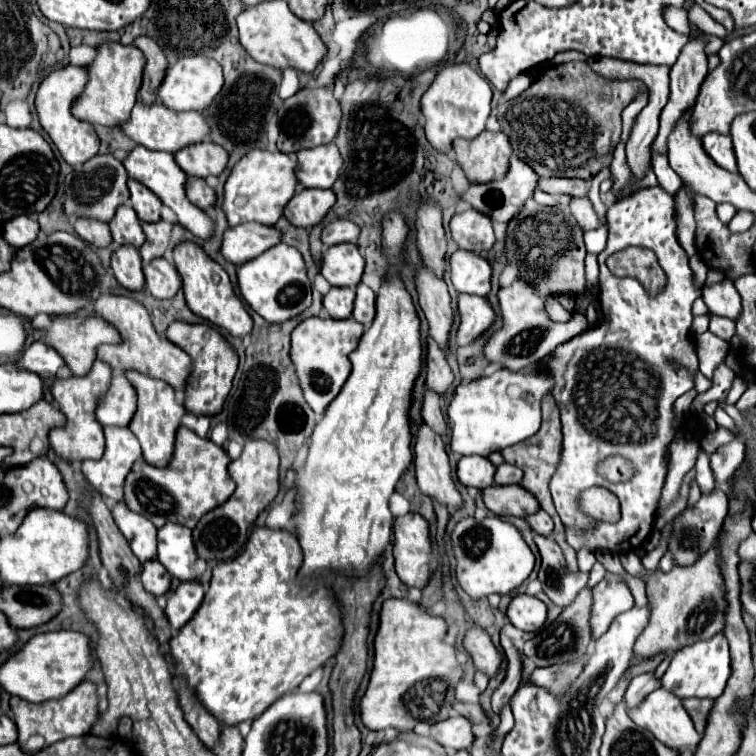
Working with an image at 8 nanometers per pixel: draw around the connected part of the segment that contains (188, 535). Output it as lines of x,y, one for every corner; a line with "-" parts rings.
172,522
164,524
158,530
158,560
174,578
182,582
196,580
192,566
198,560
198,554
192,542
192,530

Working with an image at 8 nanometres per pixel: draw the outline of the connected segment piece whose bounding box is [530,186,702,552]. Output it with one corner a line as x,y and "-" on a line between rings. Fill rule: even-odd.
656,186
656,188
644,188
628,198
614,202
608,208
608,242
606,242
606,248
598,254
598,266
600,266
598,300
604,320
596,326
598,328
586,330
592,334
578,334
570,342
560,344
550,356
540,360
538,366
532,366
530,372
538,374
540,370
544,370
544,374
548,374
554,380
550,394
560,408
564,450
562,450
560,466
550,480
550,492
552,492
556,508
580,510
578,506
580,494
590,486
602,486
602,488
608,488
610,492
616,492
620,506
622,506
622,518
616,524
596,522
596,528
592,532
578,532
578,530
568,528
566,530
568,544
572,544
574,550
588,546
592,550
630,552
630,550
640,548
650,534
654,512
656,512
662,486
668,474
666,456
668,456
670,444
678,436
678,426
674,426
674,418
676,418
674,402
678,396
694,388
694,374
698,372
696,344
690,332
690,324
692,324
692,302
694,298
700,296
702,288
696,286
692,268
688,264
688,256
676,238
674,196
670,196
664,188
-
628,246
648,248
656,254
662,270
668,276
668,286
658,296
650,298
636,278
618,278
608,270
606,258
-
614,454
626,456
636,464
638,472
630,482
614,484
596,474
596,464
604,460
606,456
614,456

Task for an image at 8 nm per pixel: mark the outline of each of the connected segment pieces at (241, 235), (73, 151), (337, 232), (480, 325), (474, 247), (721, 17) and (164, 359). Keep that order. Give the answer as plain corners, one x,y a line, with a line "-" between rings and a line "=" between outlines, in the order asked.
258,222
240,224
228,228
222,240
222,254
232,264
244,264
260,256
270,246
276,246
282,240
282,232
274,226
260,226
=
64,66
60,70
54,70
50,72
38,92
36,92
36,112
38,112
38,118
40,118
40,126
44,128
44,132
52,138
52,142
56,144
56,148
60,150
62,158
76,166
76,164
84,164
86,160
90,160
92,156
98,154
98,146
100,146
100,140
94,132
94,126
88,124
88,122
82,122
82,120
76,120
70,112
72,108
72,102
80,96
80,92
84,90
88,82
88,72
84,66
=
336,220
324,228
322,242
326,246
334,246
334,244
342,244
342,242
356,242
358,234
360,234
360,228
354,222
=
460,294
458,298
458,310
460,310
460,328
456,334
458,346
468,346
476,338
480,338
496,320
496,314
490,306
490,302
482,296
470,296
=
468,208
466,212
460,212
450,222
452,238
462,250
470,252
486,252
494,246
494,230
492,220
486,214
480,214
478,210
=
704,6
704,10
706,10
706,12
708,12
716,22
720,22
720,24
728,30
728,36
730,36
730,38
726,38
726,42
732,40
732,30
734,30
732,16
730,16
726,10
718,10
718,8
714,8
714,6
=
102,294
94,302
94,312
98,316
102,316
104,320
108,320
124,338
122,344
104,344
98,348
98,358
102,362
108,362
108,366
112,366
112,370
122,370
122,372
136,370
144,376
164,380
164,382
172,384
174,390
186,388
186,380
192,372
192,358
182,348
178,348
170,340
160,338
156,334
150,314
148,314
148,310
144,310
144,306
140,306
140,302
126,298
126,296

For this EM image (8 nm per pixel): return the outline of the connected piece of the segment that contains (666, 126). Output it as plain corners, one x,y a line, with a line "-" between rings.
696,30
696,32
690,32
688,36
688,46
684,46
684,50
680,52
680,58
678,62
672,66
672,72
670,72
670,98
668,98
668,104
664,106
662,114
659,118
659,130
654,144
652,144
652,150
658,150
662,154
666,154
666,138
670,134
670,130
674,128
674,124
678,122
678,118
684,114
684,110
688,106
694,106
696,102
696,96
700,92
700,86
708,74
708,60
706,60
706,52
704,52
704,32
702,30

